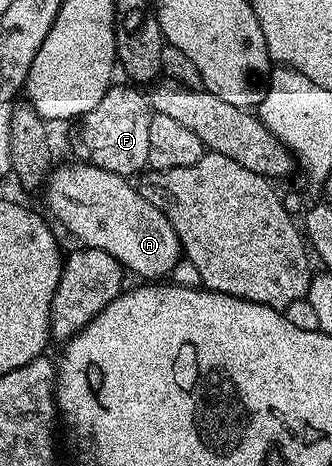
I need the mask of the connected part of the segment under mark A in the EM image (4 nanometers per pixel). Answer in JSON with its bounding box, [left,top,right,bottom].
[46,163,181,279]

